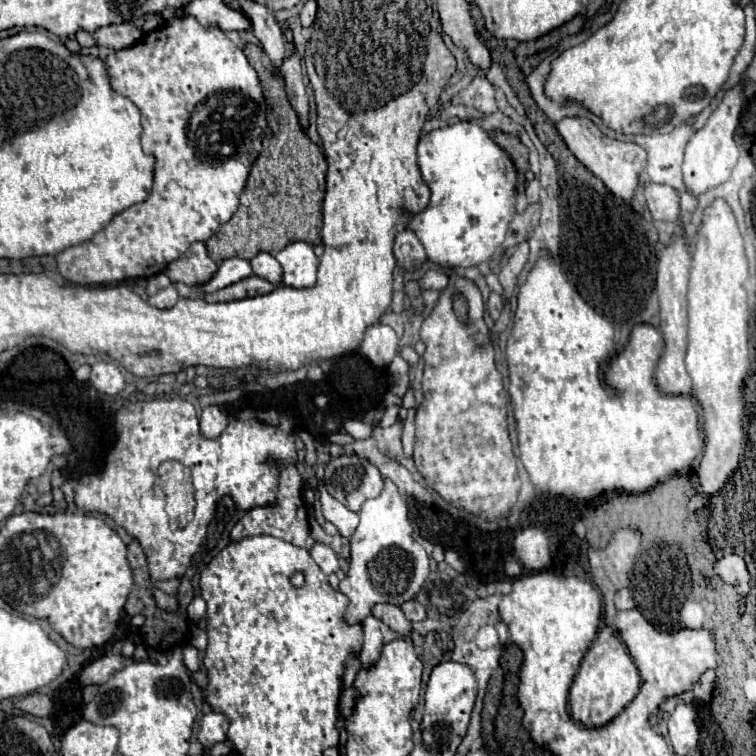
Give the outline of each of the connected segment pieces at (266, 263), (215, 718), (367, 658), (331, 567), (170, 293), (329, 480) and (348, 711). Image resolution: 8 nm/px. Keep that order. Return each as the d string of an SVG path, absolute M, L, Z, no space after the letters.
M258 253L250 263L252 263L252 269L254 269L254 275L268 279L274 285L282 283L282 273L284 273L282 265L270 253Z
M210 711L202 717L200 721L200 733L198 733L198 741L208 749L216 743L222 743L226 741L226 733L228 733L228 727L230 727L230 721L224 713L216 713L216 711Z
M370 615L370 619L362 621L364 627L364 647L360 651L360 669L370 669L372 665L376 665L376 661L380 661L380 653L384 649L384 637L380 631L380 621Z
M314 543L314 547L310 549L310 555L324 573L336 573L340 567L336 553L324 543Z
M170 285L168 289L162 289L162 291L158 291L158 293L154 293L154 295L150 295L150 305L154 305L154 307L160 307L160 309L168 309L168 307L172 307L174 303L176 303L176 299L178 299L178 293L176 293L176 287L174 285Z
M340 455L326 465L324 485L344 507L358 513L366 499L380 495L384 479L368 459L358 455Z
M350 685L348 689L344 689L344 693L342 693L342 697L340 697L340 713L342 713L344 721L348 721L348 717L352 717L358 697L360 697L360 695L358 695L358 689L356 689L354 685Z

